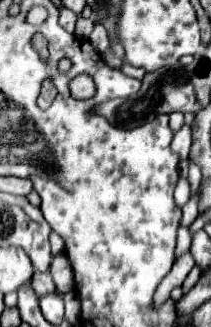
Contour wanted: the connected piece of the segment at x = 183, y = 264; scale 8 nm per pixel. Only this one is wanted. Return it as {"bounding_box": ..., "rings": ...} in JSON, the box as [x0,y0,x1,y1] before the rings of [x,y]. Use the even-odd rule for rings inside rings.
{"bounding_box":[154,251,194,303],"rings":[[[190,251],[182,253],[182,255],[176,259],[170,275],[166,275],[166,279],[160,283],[160,287],[158,287],[156,295],[154,295],[154,303],[162,303],[162,299],[168,299],[168,297],[170,297],[170,291],[172,291],[174,287],[180,287],[180,285],[184,283],[186,275],[190,273],[192,267],[194,267],[194,257],[192,257],[192,253],[190,253]]]}

